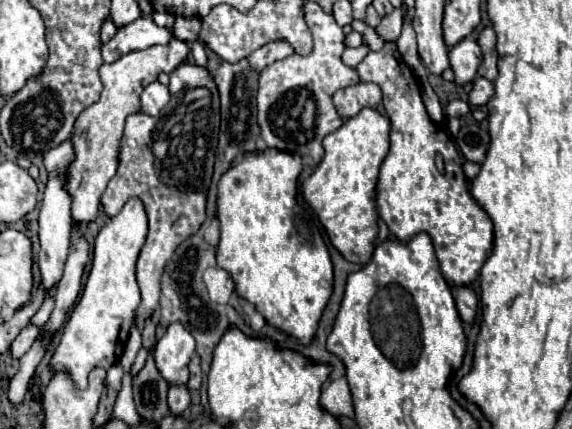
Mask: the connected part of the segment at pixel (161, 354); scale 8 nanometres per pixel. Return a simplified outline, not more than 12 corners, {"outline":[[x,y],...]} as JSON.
{"outline":[[181,323],[155,345],[155,363],[169,385],[187,385],[195,339]]}

